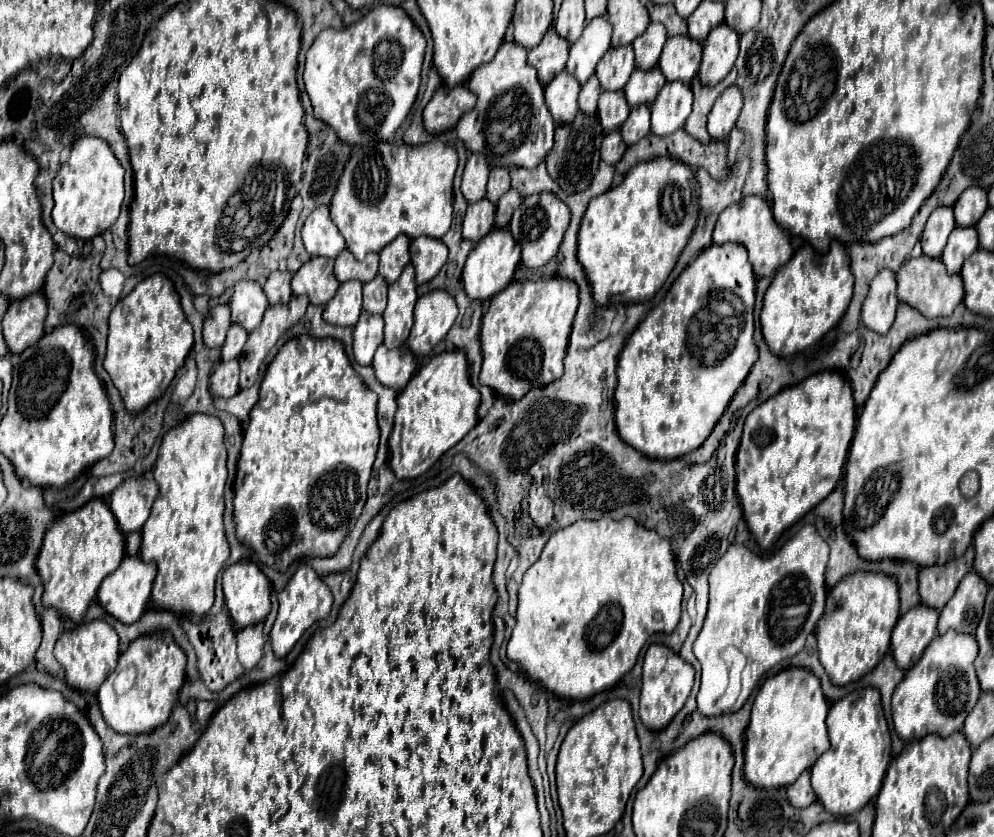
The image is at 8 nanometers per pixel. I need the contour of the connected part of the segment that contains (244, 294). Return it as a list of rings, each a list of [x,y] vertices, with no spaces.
[[[240,280],[234,286],[234,294],[230,298],[232,324],[240,324],[246,332],[252,332],[254,328],[260,326],[266,308],[268,308],[268,300],[258,282]]]

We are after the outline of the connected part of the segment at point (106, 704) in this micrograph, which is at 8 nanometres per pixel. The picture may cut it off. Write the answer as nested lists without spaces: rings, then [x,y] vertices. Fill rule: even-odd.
[[[170,634],[136,638],[120,656],[116,672],[112,672],[98,690],[98,704],[106,724],[120,734],[144,734],[164,724],[184,682],[184,668],[186,654]]]

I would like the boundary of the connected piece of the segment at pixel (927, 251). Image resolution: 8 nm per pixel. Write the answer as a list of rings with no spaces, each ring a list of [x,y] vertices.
[[[938,206],[928,222],[926,222],[926,228],[922,232],[922,252],[924,256],[928,258],[940,258],[942,256],[942,250],[946,246],[946,240],[952,232],[952,228],[956,228],[956,222],[954,222],[954,212],[950,206]]]

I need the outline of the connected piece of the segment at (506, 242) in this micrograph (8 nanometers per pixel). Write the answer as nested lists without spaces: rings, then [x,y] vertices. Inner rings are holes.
[[[492,230],[488,236],[484,236],[484,240],[480,240],[474,246],[464,264],[462,284],[466,296],[470,300],[490,300],[496,292],[504,290],[514,280],[518,262],[520,262],[520,246],[512,238],[512,234],[508,230]]]

